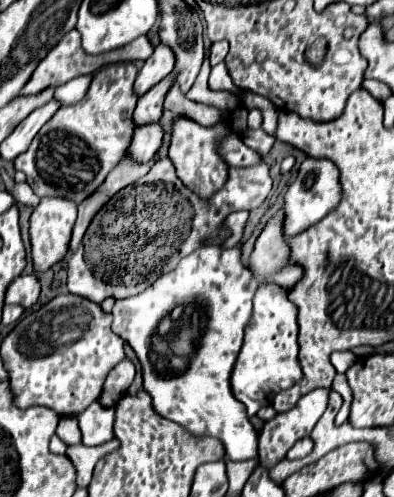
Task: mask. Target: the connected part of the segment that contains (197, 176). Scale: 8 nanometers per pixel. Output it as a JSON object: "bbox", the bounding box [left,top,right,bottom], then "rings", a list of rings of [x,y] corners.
{"bbox":[168,117,230,199],"rings":[[[184,117],[174,119],[174,131],[172,131],[172,143],[168,149],[168,157],[174,163],[178,177],[202,199],[210,197],[210,193],[218,191],[226,181],[228,167],[222,161],[222,157],[218,157],[218,137],[222,133],[230,133],[230,127],[226,121],[216,127],[202,127]]]}

